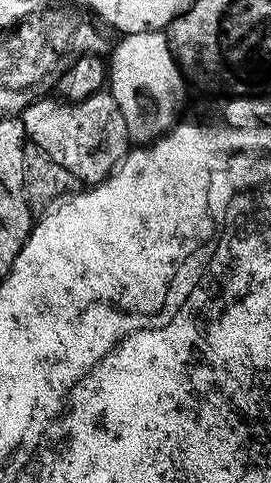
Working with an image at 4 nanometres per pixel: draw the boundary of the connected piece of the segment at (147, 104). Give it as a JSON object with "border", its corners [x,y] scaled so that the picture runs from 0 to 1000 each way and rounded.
{"border":[[[605,64],[458,72],[435,83],[395,128],[395,186],[450,230],[480,288],[520,298],[554,296],[624,265],[624,190],[683,182],[683,153],[638,118]]]}

